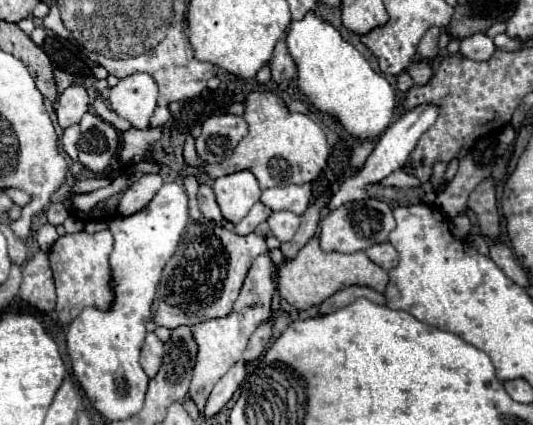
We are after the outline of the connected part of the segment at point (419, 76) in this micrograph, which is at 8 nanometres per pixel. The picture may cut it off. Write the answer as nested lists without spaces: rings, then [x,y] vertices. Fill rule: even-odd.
[[[418,61],[408,67],[408,73],[416,85],[426,85],[432,77],[432,65],[428,61]]]

